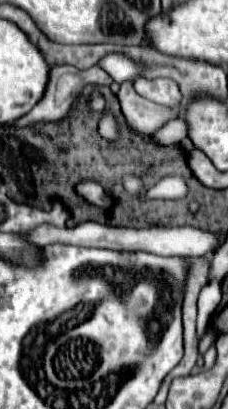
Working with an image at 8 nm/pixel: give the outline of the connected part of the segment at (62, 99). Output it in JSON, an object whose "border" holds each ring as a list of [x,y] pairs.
{"border":[[[58,65],[50,69],[48,85],[44,97],[32,107],[32,111],[16,121],[16,127],[44,123],[44,121],[58,121],[68,115],[72,103],[78,99],[80,91],[86,85],[110,85],[112,77],[94,65],[86,71],[78,71],[72,65]]]}

